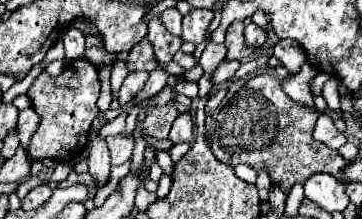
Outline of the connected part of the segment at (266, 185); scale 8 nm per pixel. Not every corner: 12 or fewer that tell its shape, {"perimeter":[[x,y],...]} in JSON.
{"perimeter":[[266,170],[257,173],[256,187],[261,202],[268,201],[272,182]]}

